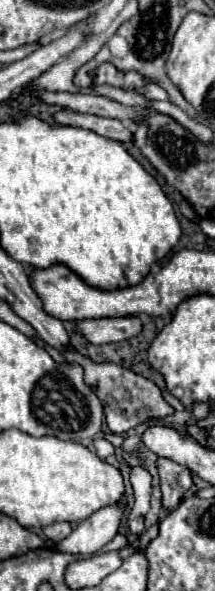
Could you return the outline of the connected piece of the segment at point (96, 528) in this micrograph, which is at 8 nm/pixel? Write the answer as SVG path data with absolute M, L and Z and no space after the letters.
M119 505L103 507L91 517L81 521L69 537L59 541L55 547L61 553L69 555L93 555L103 545L107 545L119 531L123 509Z

